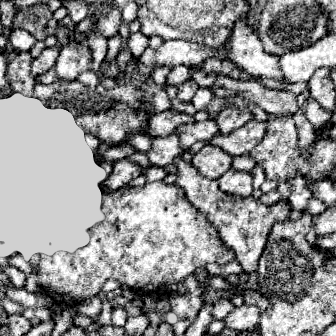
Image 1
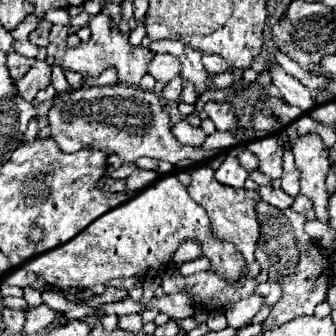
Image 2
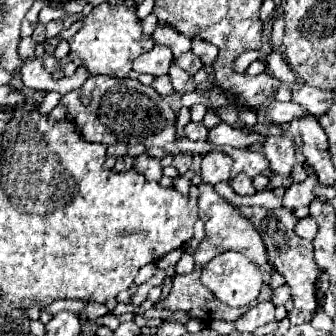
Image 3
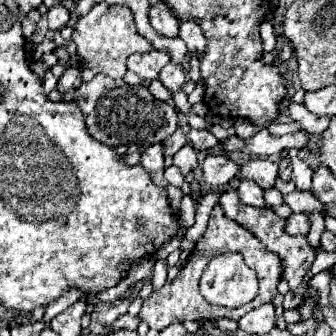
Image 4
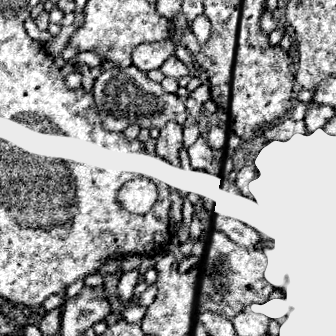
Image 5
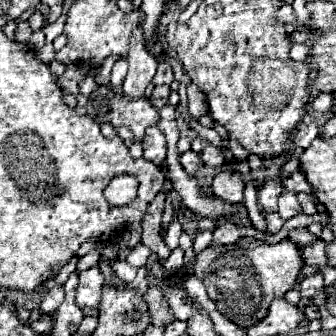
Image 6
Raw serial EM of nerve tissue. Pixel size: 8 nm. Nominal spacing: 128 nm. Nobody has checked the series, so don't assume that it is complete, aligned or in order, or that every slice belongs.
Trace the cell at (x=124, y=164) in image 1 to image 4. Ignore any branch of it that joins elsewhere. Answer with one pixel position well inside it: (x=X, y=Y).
(x=153, y=158)

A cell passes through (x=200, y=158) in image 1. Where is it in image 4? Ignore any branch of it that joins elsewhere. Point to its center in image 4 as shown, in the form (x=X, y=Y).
(x=218, y=170)

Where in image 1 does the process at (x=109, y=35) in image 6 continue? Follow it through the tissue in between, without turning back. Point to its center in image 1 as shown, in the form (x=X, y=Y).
(x=75, y=58)

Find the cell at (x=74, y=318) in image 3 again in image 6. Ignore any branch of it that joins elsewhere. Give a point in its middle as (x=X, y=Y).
(x=88, y=294)

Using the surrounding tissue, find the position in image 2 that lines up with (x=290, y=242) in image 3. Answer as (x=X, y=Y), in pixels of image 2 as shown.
(x=287, y=237)

